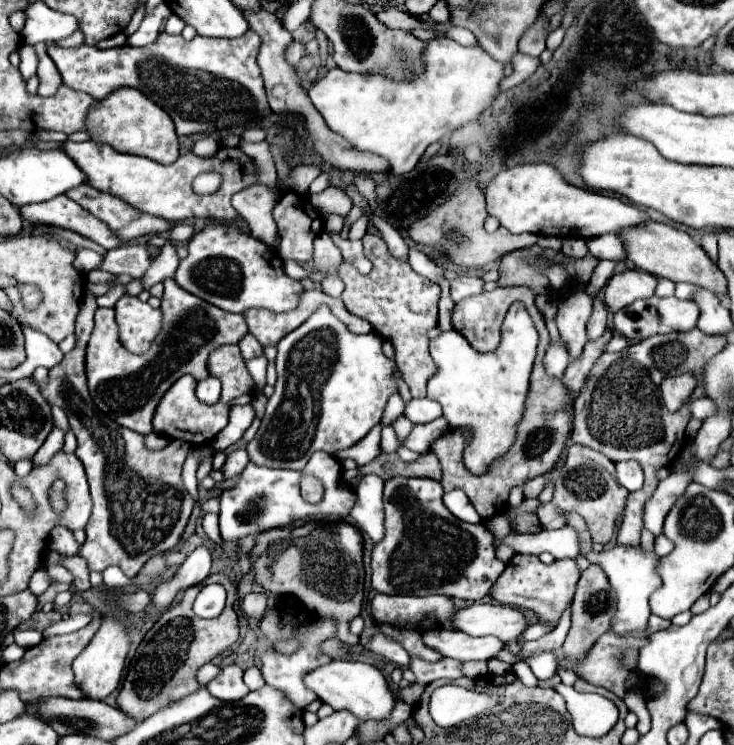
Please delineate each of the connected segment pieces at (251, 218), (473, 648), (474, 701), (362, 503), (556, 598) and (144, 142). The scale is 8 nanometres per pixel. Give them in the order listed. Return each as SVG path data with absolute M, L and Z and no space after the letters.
M252 185L232 195L232 207L240 217L248 221L252 237L264 241L266 245L278 247L276 243L278 229L272 217L274 205L276 205L276 195L264 185Z
M428 629L422 633L422 641L442 657L460 661L488 661L504 649L504 643L498 637L470 637L450 629Z
M442 685L430 697L430 715L438 727L452 727L478 717L500 703L502 697L496 693L478 693L458 685Z
M364 475L356 487L356 505L350 511L350 517L356 521L358 529L368 533L374 543L384 535L384 507L382 507L382 489L384 479L378 475Z
M514 555L506 565L504 573L494 583L494 599L502 605L510 605L514 609L532 611L538 623L556 625L564 613L564 609L572 603L576 581L580 579L580 567L574 559L560 559L550 565L542 563L536 555Z
M120 89L100 101L92 113L88 113L88 129L90 137L100 143L112 145L116 151L124 153L140 153L142 157L150 157L156 163L170 165L178 159L178 137L172 125L172 119L166 111L162 111L156 103L148 101L136 89Z

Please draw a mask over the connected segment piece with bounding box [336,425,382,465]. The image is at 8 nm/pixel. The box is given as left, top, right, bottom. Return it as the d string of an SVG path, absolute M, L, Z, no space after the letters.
M376 425L376 429L372 429L372 431L368 433L368 437L360 439L359 442L352 445L352 447L348 447L348 449L338 451L336 457L338 457L338 459L350 457L350 459L354 459L358 465L370 463L370 461L380 453L380 429L382 429L382 427Z

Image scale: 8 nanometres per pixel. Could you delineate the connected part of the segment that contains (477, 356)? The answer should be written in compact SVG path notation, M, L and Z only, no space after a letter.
M512 303L502 323L502 341L494 351L478 353L458 331L440 333L436 339L430 341L430 355L436 363L436 373L428 381L428 399L438 401L442 405L444 417L448 419L450 427L466 427L470 431L470 439L464 449L464 465L468 467L470 473L474 475L486 473L488 467L498 457L506 455L512 443L516 441L516 427L524 417L524 405L530 391L530 373L536 357L536 347L538 347L538 331L522 303Z

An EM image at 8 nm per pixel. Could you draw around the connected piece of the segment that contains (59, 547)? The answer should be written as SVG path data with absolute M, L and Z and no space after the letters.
M56 525L50 531L48 545L50 545L50 549L54 549L58 553L78 553L78 543L74 541L72 531L68 527L64 527L64 525Z

